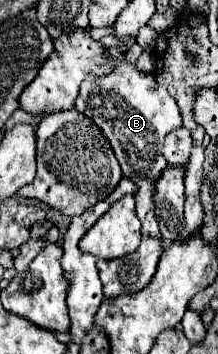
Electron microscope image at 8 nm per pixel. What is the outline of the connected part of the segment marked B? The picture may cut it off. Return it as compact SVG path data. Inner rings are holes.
M113 46L113 48L107 48L105 52L117 64L113 66L111 72L103 76L87 74L75 98L75 110L91 118L103 130L105 138L109 140L121 164L123 176L131 178L139 186L135 194L135 204L137 204L137 218L143 224L141 234L163 242L161 246L165 250L171 246L171 242L161 236L157 220L155 220L153 182L157 174L161 174L161 170L167 166L167 160L161 154L161 146L163 146L165 134L171 128L181 126L181 112L173 96L155 82L155 76L151 72L143 72L127 60L127 50Z

